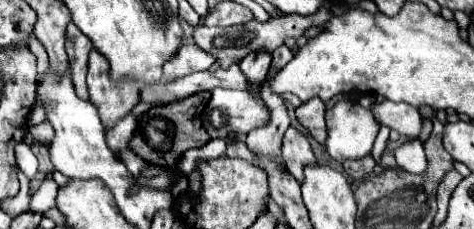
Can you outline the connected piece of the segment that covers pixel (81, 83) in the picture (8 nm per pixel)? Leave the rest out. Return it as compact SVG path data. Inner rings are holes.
M70 23L66 29L66 51L68 51L68 57L72 61L72 81L76 85L76 93L82 99L88 99L86 67L88 67L90 49L92 49L92 41Z

